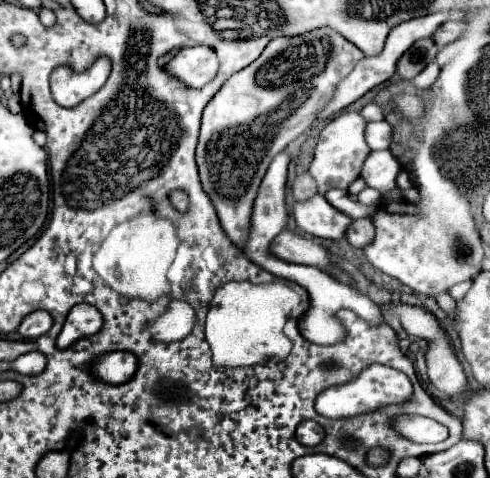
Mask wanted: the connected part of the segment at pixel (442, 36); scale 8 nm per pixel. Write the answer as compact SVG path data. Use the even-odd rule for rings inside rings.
M446 21L446 23L442 23L438 29L436 29L436 33L432 35L432 39L436 41L436 45L438 47L444 47L444 45L448 45L450 41L454 41L462 31L464 31L464 23L462 21Z

